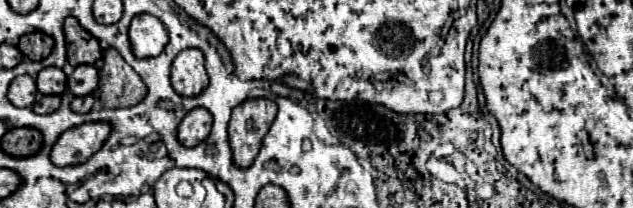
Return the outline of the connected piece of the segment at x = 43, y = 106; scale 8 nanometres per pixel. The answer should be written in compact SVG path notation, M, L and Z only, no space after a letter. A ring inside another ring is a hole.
M42 95L40 99L36 99L36 103L32 105L32 111L34 113L40 113L40 115L46 115L46 113L52 113L60 107L60 97L56 95Z

